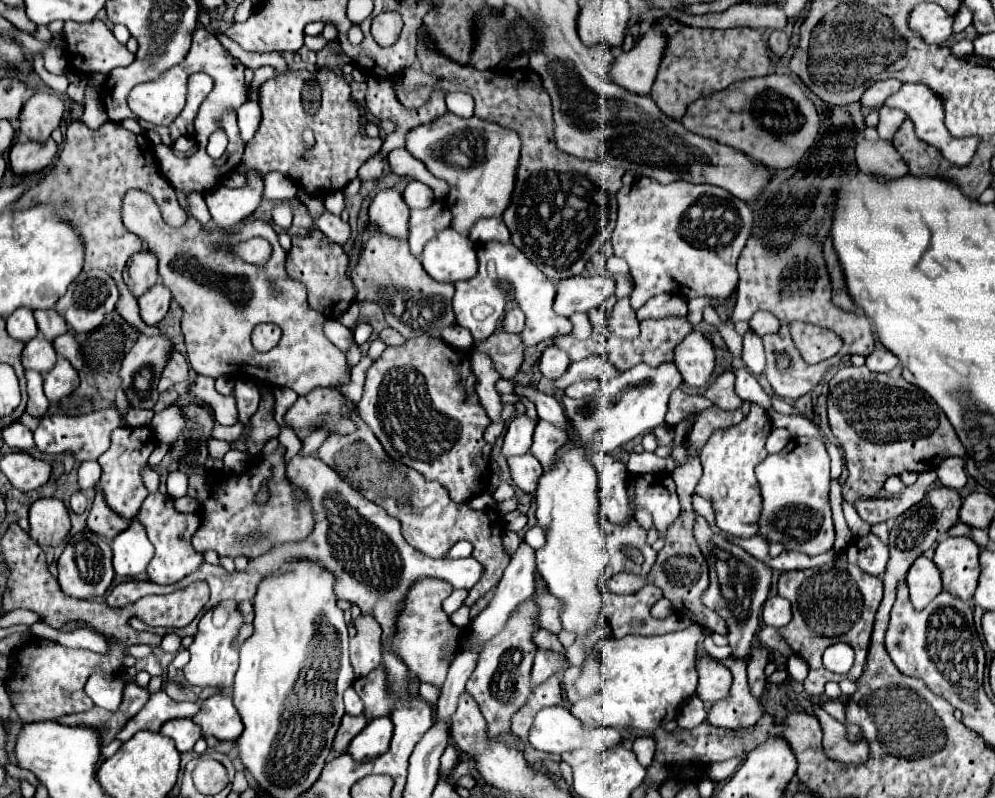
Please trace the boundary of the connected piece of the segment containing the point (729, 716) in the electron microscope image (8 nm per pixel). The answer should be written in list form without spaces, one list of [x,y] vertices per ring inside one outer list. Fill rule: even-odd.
[[[727,656],[727,658],[721,658],[717,662],[723,664],[723,666],[727,666],[733,672],[735,684],[733,684],[729,700],[715,702],[709,708],[707,722],[713,724],[713,726],[719,726],[719,728],[729,728],[729,730],[753,726],[763,716],[763,708],[749,694],[745,660],[741,660],[737,656]]]

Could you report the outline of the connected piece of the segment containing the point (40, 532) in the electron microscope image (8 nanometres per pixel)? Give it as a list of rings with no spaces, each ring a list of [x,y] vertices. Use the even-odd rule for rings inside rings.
[[[39,498],[29,508],[29,536],[39,546],[59,546],[71,530],[69,510],[57,498]]]

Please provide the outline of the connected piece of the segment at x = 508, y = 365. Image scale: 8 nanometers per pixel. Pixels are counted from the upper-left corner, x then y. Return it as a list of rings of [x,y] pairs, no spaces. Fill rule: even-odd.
[[[497,324],[493,336],[485,338],[483,342],[475,342],[473,350],[489,354],[499,376],[509,380],[519,372],[519,368],[523,364],[525,344],[521,344],[519,334],[509,334],[509,332],[503,330],[501,324]]]

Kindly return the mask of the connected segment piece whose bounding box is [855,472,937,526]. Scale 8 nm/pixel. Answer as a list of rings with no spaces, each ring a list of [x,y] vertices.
[[[921,472],[917,482],[913,486],[905,488],[893,500],[865,500],[865,502],[857,502],[855,508],[857,508],[859,516],[871,526],[879,524],[879,522],[885,522],[889,518],[897,518],[897,516],[901,516],[905,510],[909,510],[911,506],[915,506],[921,500],[925,496],[925,490],[935,480],[937,480],[935,472]]]

